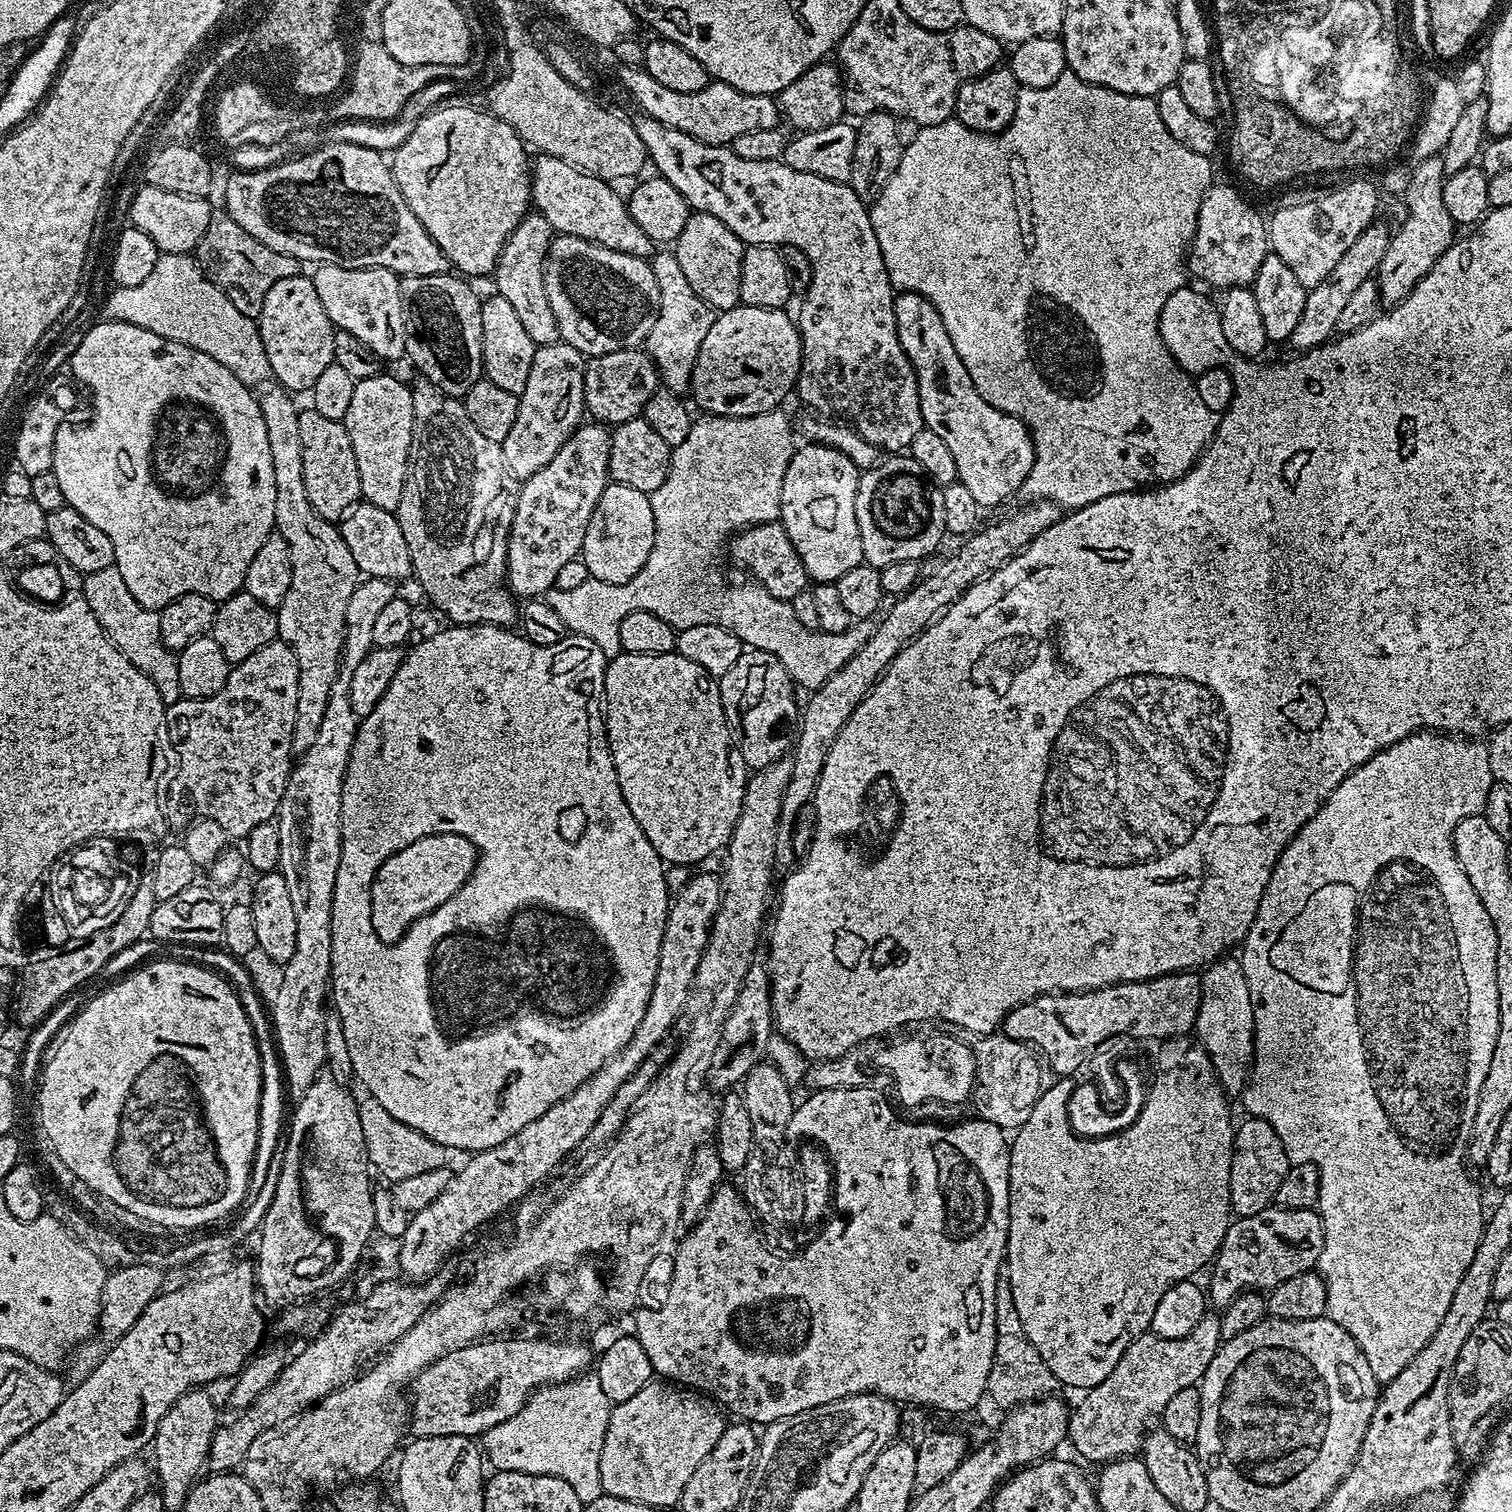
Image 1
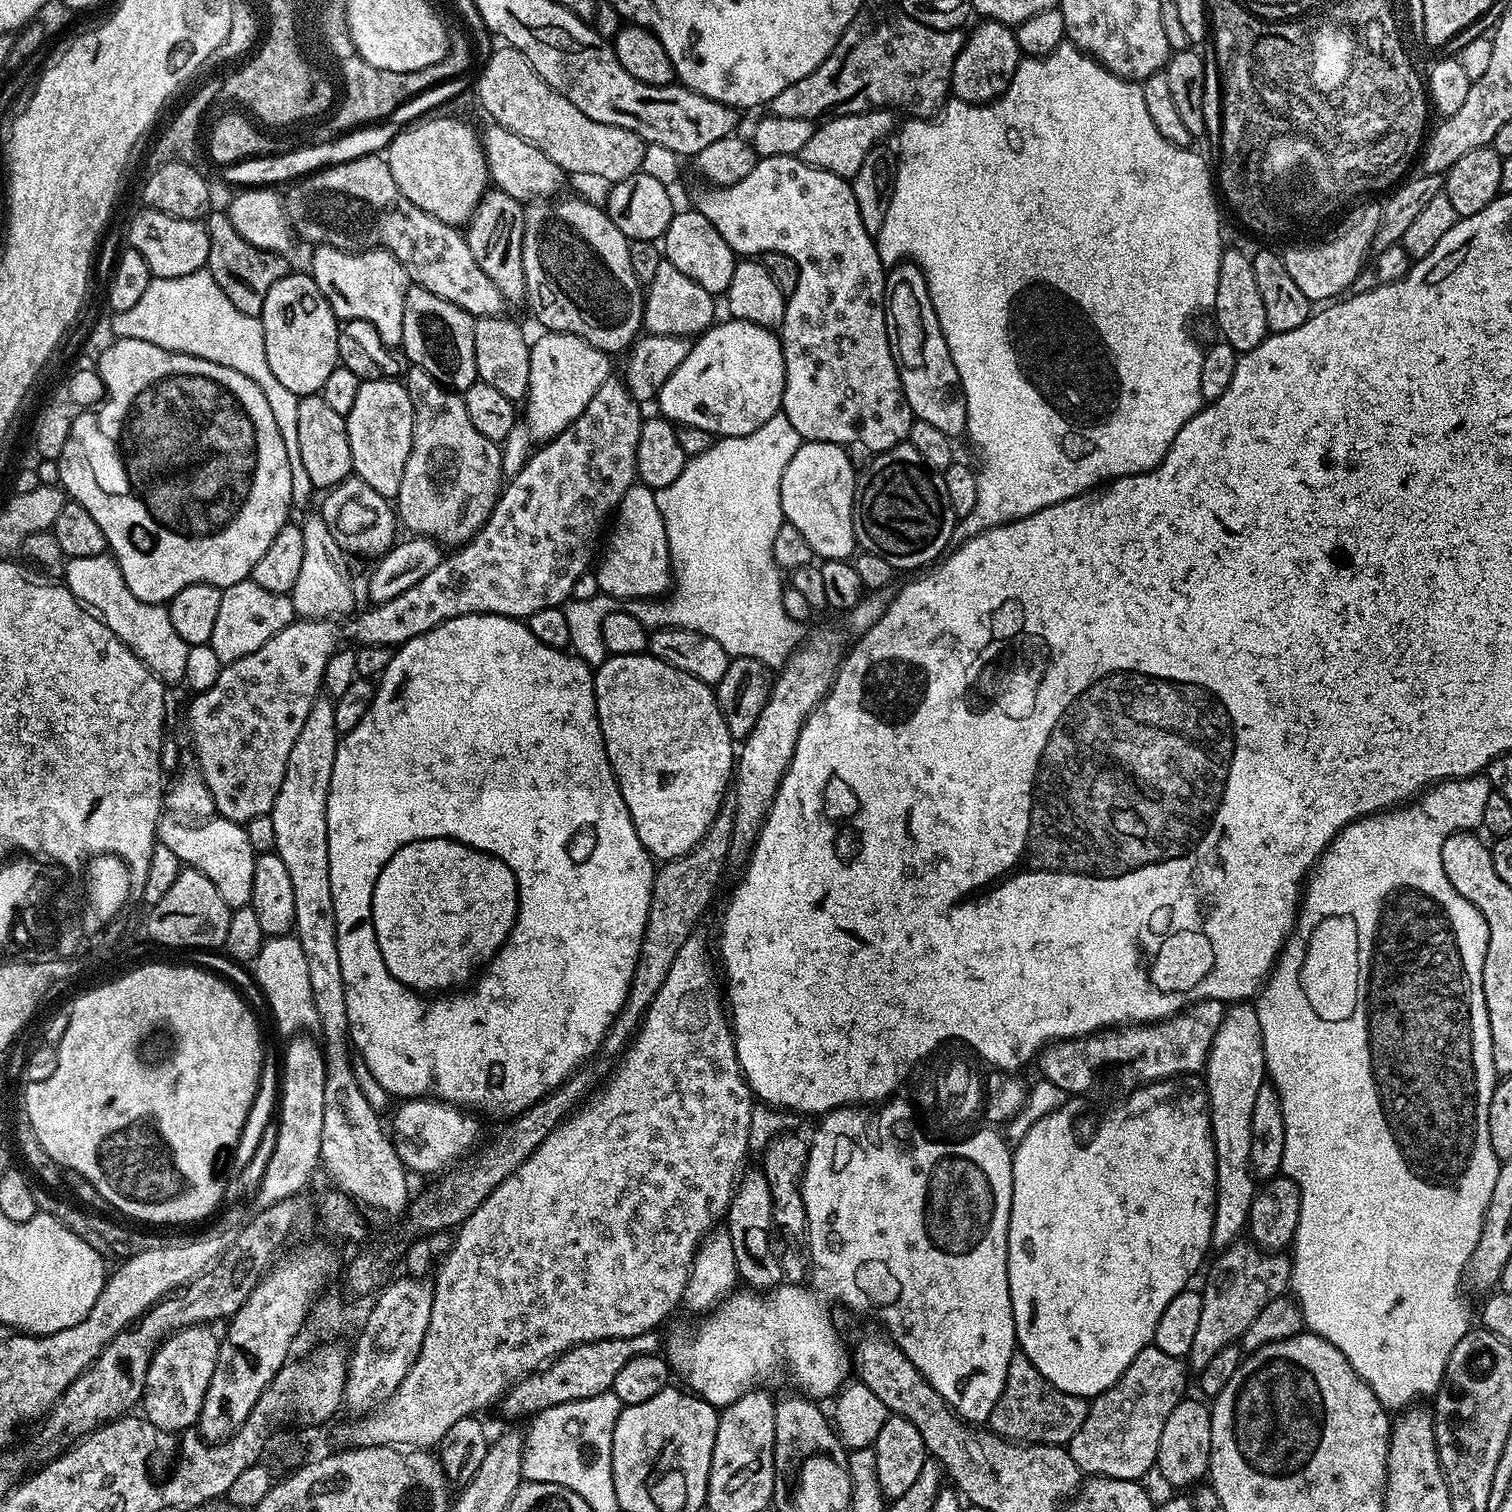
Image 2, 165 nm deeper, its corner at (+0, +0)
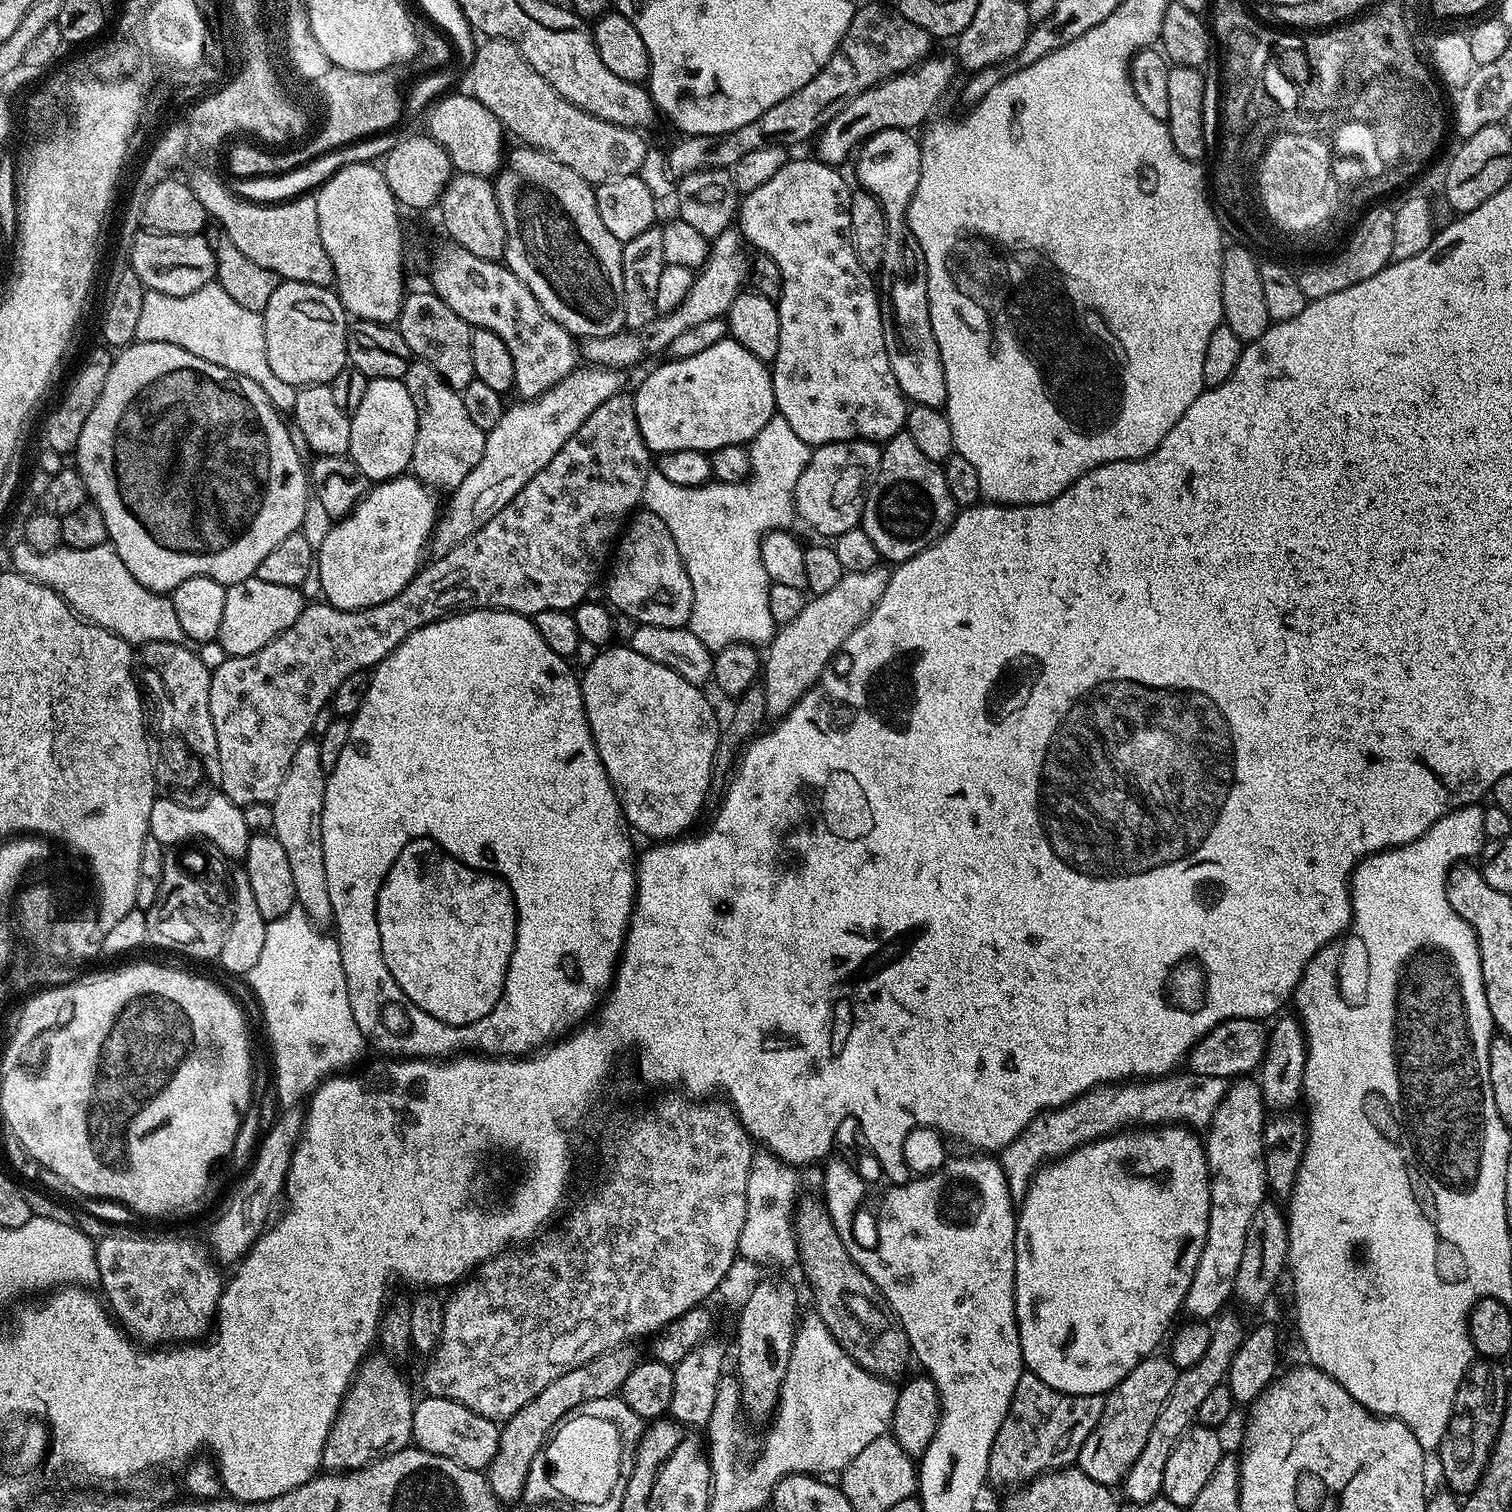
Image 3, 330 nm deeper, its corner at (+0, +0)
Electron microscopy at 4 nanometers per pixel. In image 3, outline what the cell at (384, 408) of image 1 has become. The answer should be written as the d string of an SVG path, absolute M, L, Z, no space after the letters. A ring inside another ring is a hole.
M369 379L366 395L358 405L358 410L354 410L350 415L352 421L348 456L356 463L356 468L362 473L365 481L393 480L396 476L405 475L409 471L414 454L414 438L418 434L418 414L414 410L414 398L410 398L410 390L406 390L403 380Z

